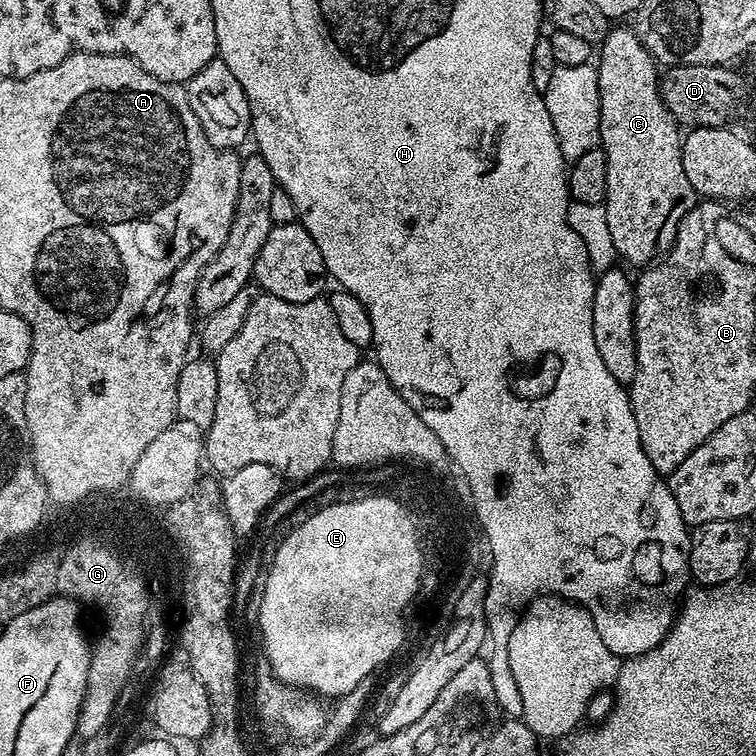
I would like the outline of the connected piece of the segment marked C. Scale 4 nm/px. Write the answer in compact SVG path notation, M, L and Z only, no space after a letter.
M613 27L598 48L597 72L600 95L601 122L599 147L606 154L606 222L610 226L610 238L614 238L614 250L621 261L647 266L660 259L676 240L682 218L698 202L686 170L682 170L682 128L666 110L660 97L658 65L646 46L636 37L631 27Z

